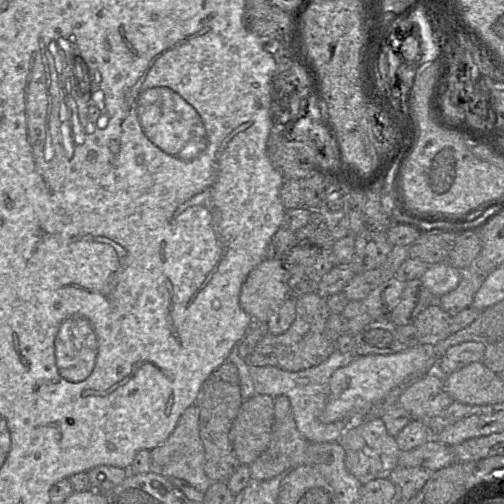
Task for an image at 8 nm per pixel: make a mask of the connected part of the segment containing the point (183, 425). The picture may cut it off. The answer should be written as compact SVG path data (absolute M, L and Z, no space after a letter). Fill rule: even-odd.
M195 404L182 414L169 438L162 445L151 450L150 453L150 472L184 480L204 494L209 489L212 482L205 473L205 449L199 432L199 410Z

